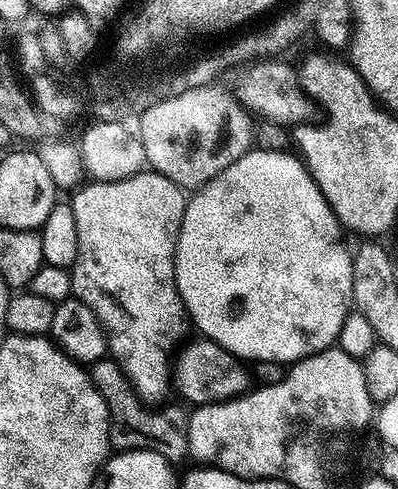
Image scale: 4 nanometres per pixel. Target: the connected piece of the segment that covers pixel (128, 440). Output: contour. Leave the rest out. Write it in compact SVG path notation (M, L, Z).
M112 359L93 362L88 366L87 372L94 387L99 391L99 395L103 395L103 403L107 403L109 444L114 450L146 449L155 451L171 463L178 463L177 461L186 460L189 457L189 440L187 439L189 419L186 410L146 407L141 398L134 393L123 370Z

